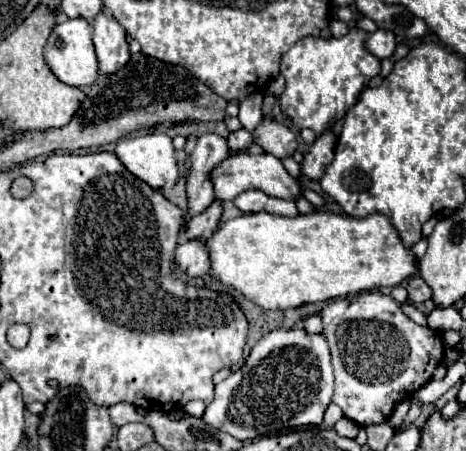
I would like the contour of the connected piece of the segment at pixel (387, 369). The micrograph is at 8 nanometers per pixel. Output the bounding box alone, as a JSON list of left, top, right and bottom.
[321,292,445,426]

